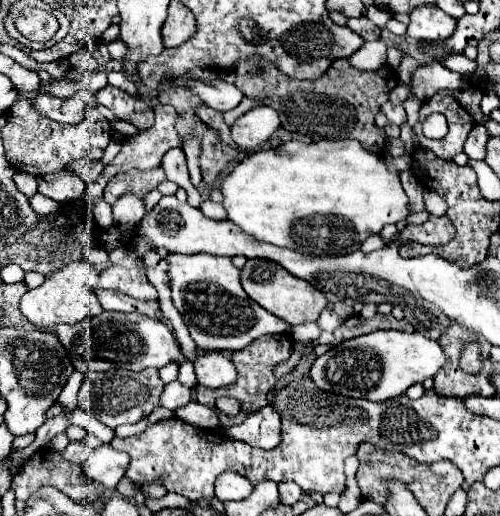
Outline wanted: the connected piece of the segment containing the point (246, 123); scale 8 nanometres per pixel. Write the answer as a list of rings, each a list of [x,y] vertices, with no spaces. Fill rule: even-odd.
[[[259,105],[241,115],[229,129],[233,141],[239,147],[255,151],[279,129],[279,115],[275,113],[275,109]]]

